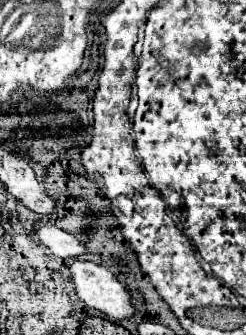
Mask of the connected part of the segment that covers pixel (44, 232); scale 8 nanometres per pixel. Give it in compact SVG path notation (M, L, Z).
M38 219L34 225L36 225L36 239L44 243L54 255L62 259L78 259L80 255L88 253L86 245L78 237L46 223L44 219Z

